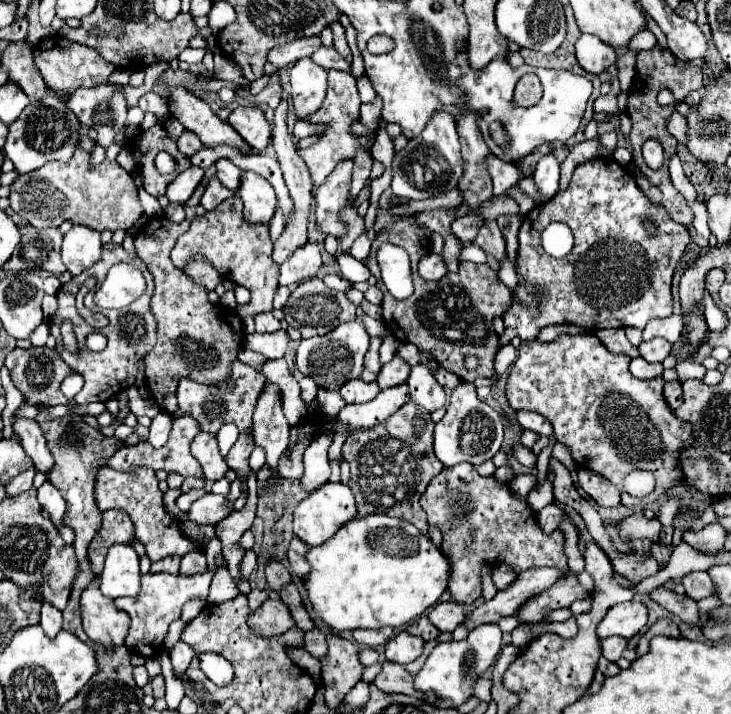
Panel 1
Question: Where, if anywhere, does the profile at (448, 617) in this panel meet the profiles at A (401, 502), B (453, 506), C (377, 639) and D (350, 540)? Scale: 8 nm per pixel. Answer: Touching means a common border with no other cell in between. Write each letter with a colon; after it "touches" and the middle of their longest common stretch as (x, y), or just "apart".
A: apart
B: touches (457, 602)
C: apart
D: touches (431, 606)

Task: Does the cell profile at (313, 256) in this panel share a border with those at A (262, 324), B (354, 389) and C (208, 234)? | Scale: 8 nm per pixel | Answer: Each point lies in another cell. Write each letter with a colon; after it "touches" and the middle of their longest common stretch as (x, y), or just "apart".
A: apart
B: apart
C: touches (278, 276)

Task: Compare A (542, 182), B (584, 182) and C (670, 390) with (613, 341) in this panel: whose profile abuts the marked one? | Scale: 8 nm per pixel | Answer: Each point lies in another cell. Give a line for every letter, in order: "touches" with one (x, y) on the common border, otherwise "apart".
A: apart
B: touches (609, 328)
C: apart

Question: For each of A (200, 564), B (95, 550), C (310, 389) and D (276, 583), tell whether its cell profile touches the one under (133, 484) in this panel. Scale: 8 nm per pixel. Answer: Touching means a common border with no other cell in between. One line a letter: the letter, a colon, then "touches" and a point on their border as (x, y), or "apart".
A: touches (190, 552)
B: touches (128, 515)
C: apart
D: apart

